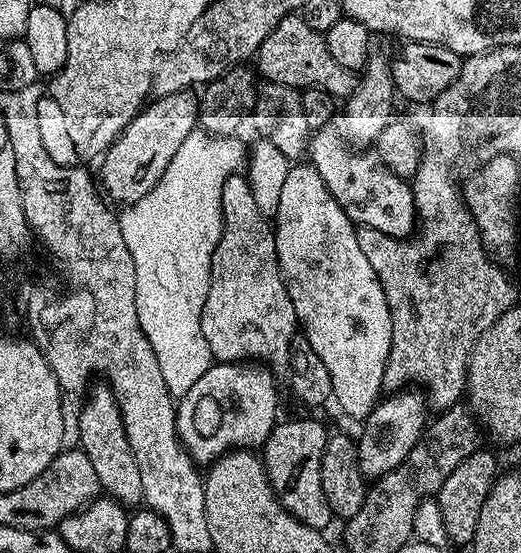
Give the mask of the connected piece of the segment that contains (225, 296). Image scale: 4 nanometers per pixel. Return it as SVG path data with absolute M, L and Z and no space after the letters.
M234 175L227 179L227 183L223 187L223 195L221 196L221 211L223 214L223 228L221 231L221 238L219 239L219 243L215 247L215 251L213 252L213 262L211 263L211 267L209 268L209 290L207 291L207 299L205 300L205 306L203 307L203 311L201 312L201 334L203 335L203 339L207 339L207 347L211 352L213 352L214 358L218 362L240 362L240 363L249 363L254 359L261 359L257 357L281 357L284 358L286 354L290 352L291 344L289 345L289 336L294 332L295 334L299 329L299 322L297 320L297 316L295 315L295 307L293 306L293 300L291 299L291 295L287 291L287 287L285 286L285 281L281 277L281 268L279 267L279 263L277 262L277 248L275 247L275 235L273 234L274 226L271 224L270 218L265 217L259 211L259 206L255 204L255 195L251 195L251 187L249 186L248 180L244 176Z

